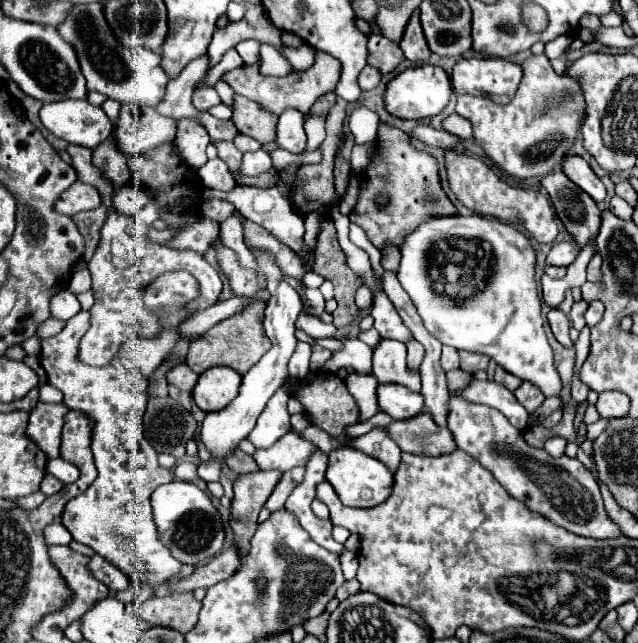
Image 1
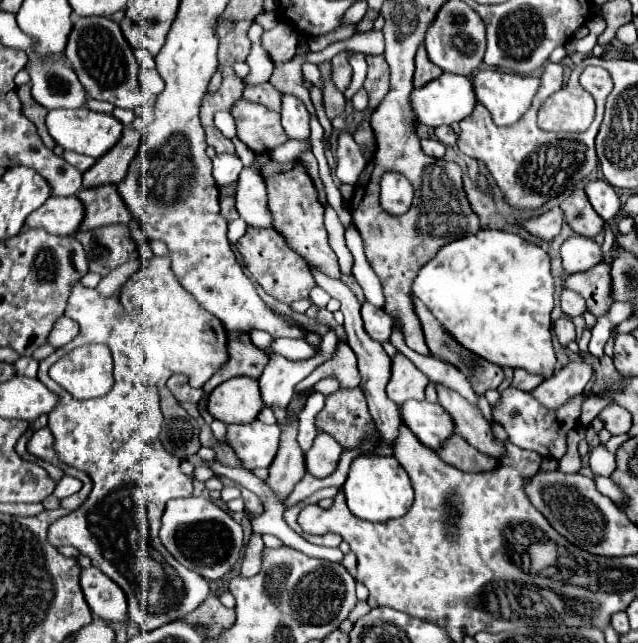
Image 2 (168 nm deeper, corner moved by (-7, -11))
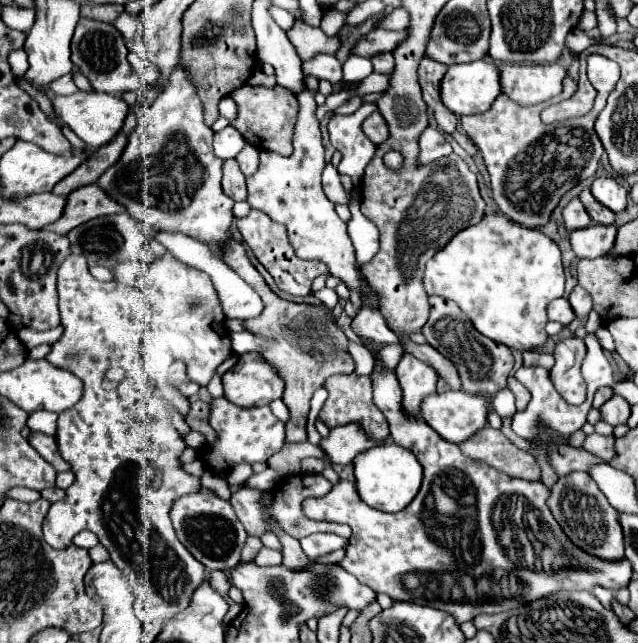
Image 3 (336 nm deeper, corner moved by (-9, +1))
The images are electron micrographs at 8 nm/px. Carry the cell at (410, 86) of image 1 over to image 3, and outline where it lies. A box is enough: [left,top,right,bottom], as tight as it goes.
[440,60,500,116]

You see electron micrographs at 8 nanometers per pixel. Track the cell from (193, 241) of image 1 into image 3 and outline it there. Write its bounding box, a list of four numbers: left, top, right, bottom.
[98,64,234,258]

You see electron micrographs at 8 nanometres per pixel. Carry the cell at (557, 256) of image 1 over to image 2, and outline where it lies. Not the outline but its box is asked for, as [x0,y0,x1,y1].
[560,236,602,274]

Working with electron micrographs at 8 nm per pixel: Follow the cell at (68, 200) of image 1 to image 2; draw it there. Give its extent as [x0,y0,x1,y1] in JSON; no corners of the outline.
[24,196,82,236]

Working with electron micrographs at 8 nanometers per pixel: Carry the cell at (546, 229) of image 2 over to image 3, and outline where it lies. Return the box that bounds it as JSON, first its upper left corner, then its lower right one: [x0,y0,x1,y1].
[562,198,592,230]

